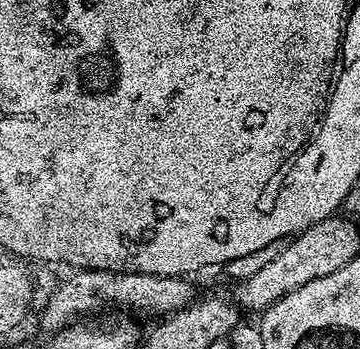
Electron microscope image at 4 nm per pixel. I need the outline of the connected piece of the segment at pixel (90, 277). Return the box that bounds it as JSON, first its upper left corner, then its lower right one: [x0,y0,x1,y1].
[41,270,195,333]

